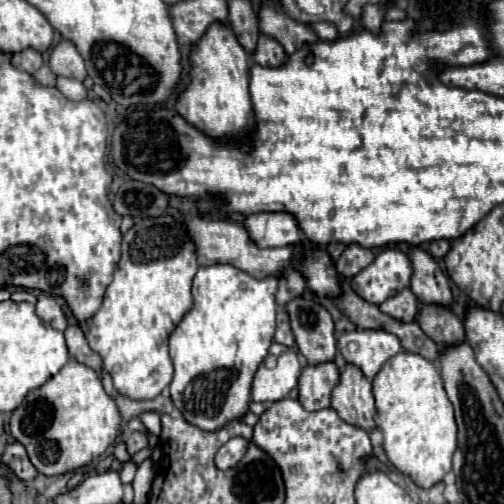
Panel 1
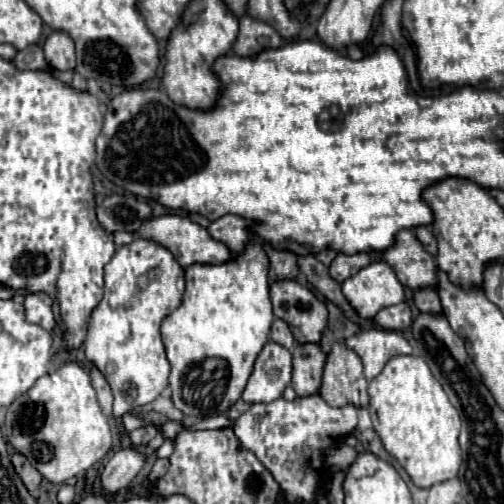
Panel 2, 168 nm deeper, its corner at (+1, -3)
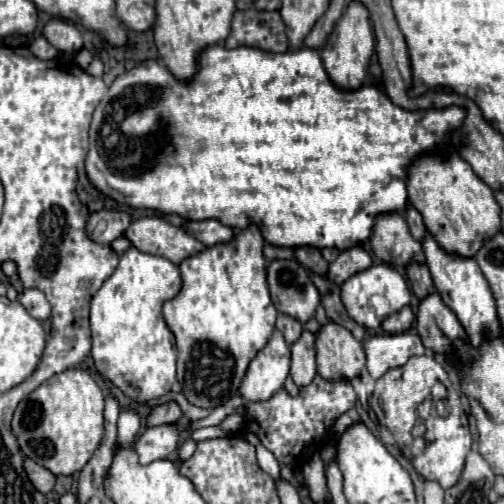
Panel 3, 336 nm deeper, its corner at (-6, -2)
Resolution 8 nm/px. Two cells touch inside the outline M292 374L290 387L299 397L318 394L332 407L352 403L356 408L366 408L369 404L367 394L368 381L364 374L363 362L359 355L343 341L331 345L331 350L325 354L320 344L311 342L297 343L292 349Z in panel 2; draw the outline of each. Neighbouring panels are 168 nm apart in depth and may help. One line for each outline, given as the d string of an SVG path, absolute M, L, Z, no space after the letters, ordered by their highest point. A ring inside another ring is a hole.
M343 341L331 345L331 350L326 354L325 365L321 374L321 385L318 395L332 407L343 406L352 403L356 408L366 408L369 404L367 394L368 381L364 374L363 362L359 355Z
M297 343L291 352L293 369L290 387L299 397L318 394L326 361L326 354L320 344Z

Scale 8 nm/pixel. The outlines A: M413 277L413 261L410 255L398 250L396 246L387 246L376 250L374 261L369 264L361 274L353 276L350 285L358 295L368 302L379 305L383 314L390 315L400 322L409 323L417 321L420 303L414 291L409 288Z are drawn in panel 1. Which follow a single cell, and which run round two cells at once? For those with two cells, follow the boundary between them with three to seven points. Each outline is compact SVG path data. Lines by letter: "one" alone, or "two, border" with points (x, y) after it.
A: two, border (408, 287), (405, 286), (390, 295), (379, 305)

